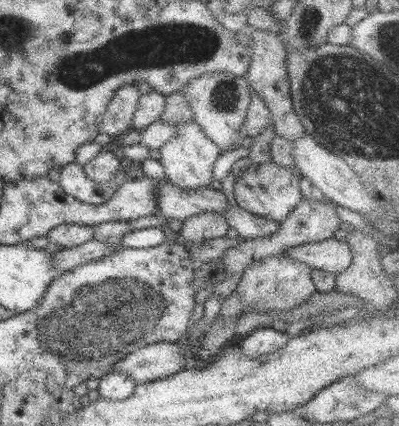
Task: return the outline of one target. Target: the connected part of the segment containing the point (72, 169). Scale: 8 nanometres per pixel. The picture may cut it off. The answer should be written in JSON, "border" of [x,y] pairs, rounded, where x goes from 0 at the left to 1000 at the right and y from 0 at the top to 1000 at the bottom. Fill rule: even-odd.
{"border":[[[188,380],[163,387],[153,397],[148,430],[158,446],[168,458],[183,460],[218,479],[251,481],[268,474],[248,455],[248,432],[213,408],[208,392],[208,387]]]}

